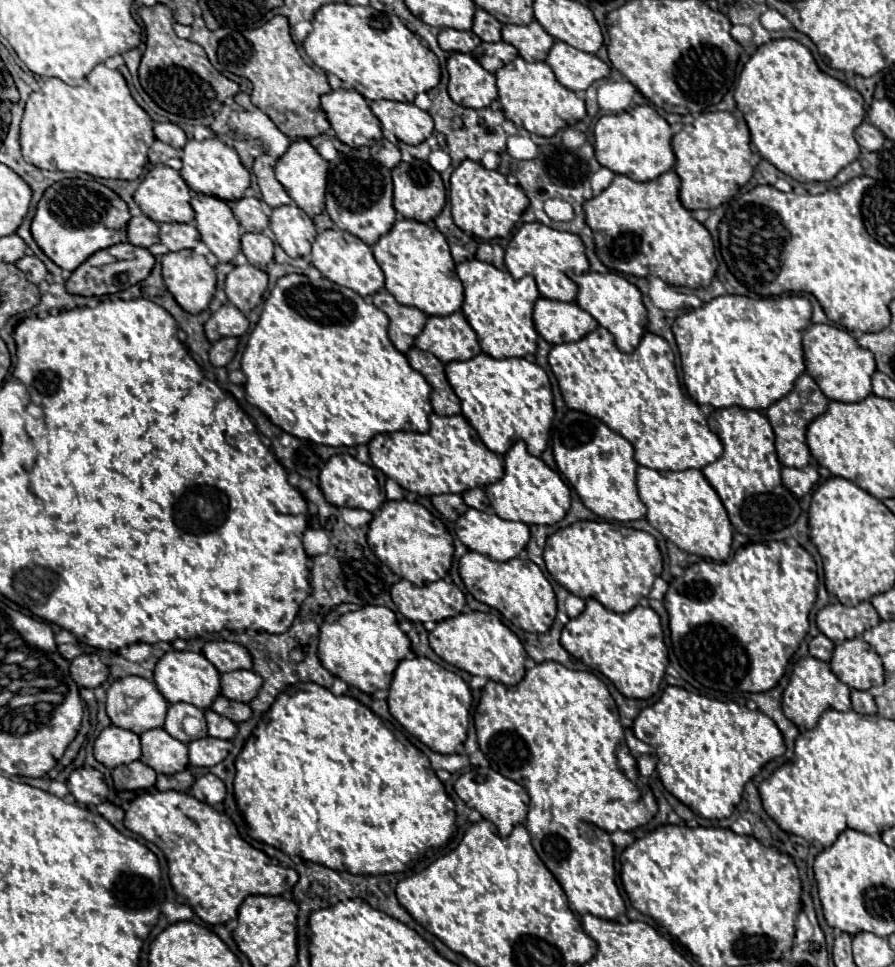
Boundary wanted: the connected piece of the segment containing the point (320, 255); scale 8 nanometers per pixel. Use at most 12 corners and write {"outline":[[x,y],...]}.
{"outline":[[322,230],[310,262],[362,298],[384,288],[372,248],[346,230]]}

